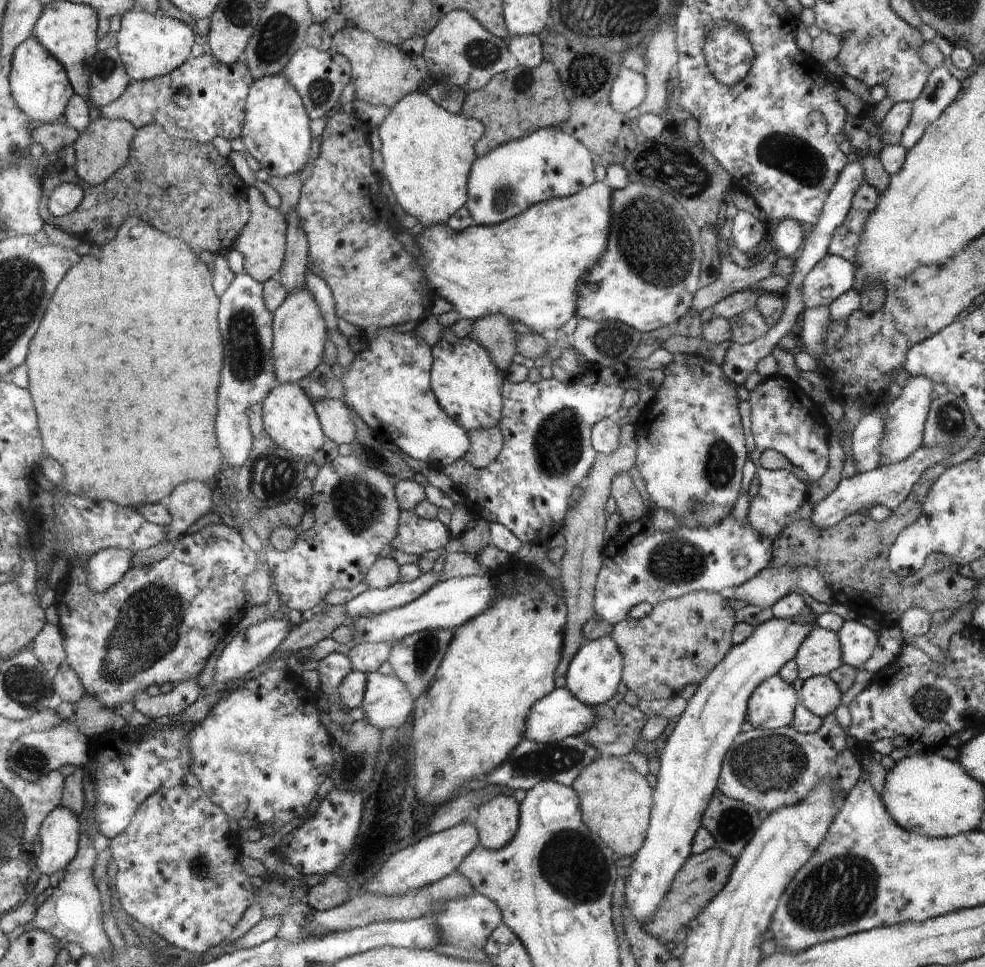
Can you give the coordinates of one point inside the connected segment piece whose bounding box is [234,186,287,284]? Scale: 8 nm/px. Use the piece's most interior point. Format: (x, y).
(263, 243)

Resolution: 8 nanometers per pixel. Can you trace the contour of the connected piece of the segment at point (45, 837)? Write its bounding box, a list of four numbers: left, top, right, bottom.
[37,806,80,876]

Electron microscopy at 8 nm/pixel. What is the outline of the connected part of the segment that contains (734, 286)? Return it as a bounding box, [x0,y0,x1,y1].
[691,252,780,315]

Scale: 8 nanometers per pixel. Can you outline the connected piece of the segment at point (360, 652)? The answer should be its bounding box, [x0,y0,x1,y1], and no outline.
[348,642,394,673]

